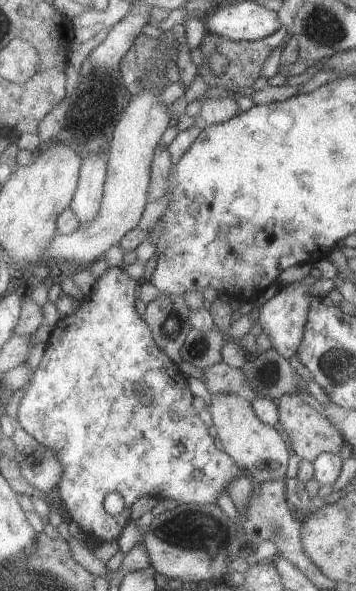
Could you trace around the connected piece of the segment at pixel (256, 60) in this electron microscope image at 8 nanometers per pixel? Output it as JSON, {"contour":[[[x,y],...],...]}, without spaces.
{"contour":[[[282,25],[280,30],[278,30],[274,35],[267,37],[263,40],[256,40],[253,42],[235,42],[231,39],[225,38],[224,36],[219,36],[207,31],[206,36],[201,40],[200,47],[202,49],[202,53],[206,58],[207,62],[210,61],[210,58],[214,54],[222,53],[222,55],[227,55],[227,59],[231,61],[231,65],[229,65],[228,71],[231,74],[231,79],[227,79],[225,76],[217,76],[216,74],[211,75],[213,79],[209,81],[209,77],[207,77],[207,83],[209,85],[213,85],[213,88],[217,86],[223,86],[223,88],[227,87],[227,85],[232,85],[238,87],[248,87],[252,86],[259,77],[261,77],[261,71],[263,71],[263,65],[265,65],[265,61],[269,59],[269,55],[277,49],[277,47],[281,47],[283,43],[285,43],[285,39],[287,39],[287,29],[285,25]]]}

